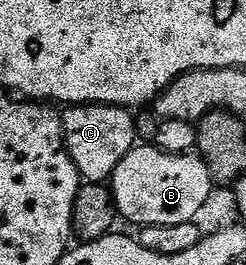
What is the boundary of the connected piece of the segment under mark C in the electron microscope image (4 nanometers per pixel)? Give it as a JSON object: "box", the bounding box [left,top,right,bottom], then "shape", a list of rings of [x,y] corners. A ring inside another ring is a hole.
{"box":[62,104,137,184],"shape":[[[89,104],[87,106],[68,106],[62,114],[64,124],[64,149],[74,160],[81,179],[88,184],[104,184],[109,181],[118,168],[118,164],[137,145],[136,122],[132,119],[133,111],[122,106],[102,106]]]}

